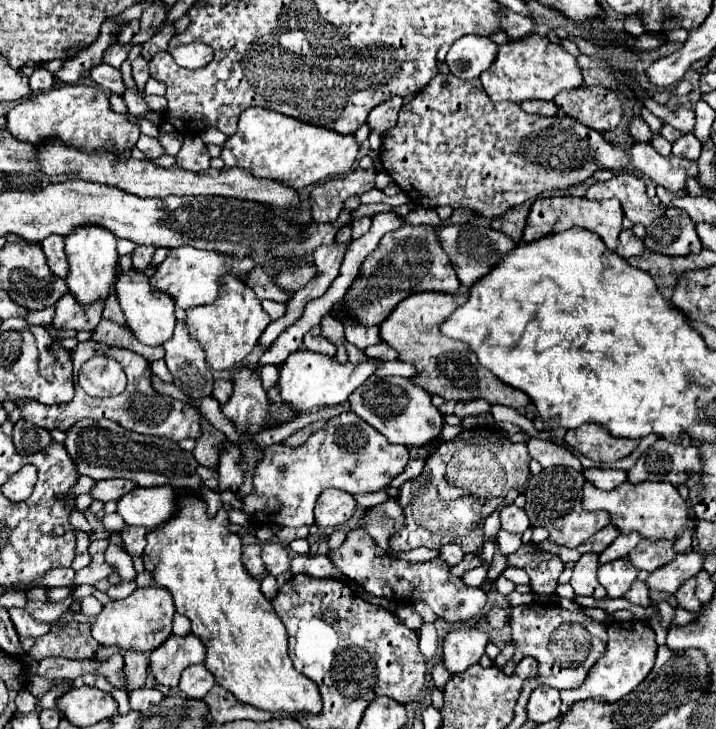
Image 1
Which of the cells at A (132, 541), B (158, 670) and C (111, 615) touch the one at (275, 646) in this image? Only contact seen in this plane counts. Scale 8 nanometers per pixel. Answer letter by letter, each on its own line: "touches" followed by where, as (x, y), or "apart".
A: touches (146, 543)
B: touches (202, 644)
C: touches (168, 592)

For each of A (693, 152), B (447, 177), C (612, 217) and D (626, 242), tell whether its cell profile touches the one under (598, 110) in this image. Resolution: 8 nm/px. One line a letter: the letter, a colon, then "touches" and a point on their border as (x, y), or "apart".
A: apart
B: touches (581, 122)
C: apart
D: apart

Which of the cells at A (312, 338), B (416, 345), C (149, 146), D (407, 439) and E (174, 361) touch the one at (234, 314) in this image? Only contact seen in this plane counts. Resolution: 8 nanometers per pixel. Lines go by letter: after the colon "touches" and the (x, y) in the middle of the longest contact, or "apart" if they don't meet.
A: apart
B: apart
C: apart
D: apart
E: touches (199, 343)

